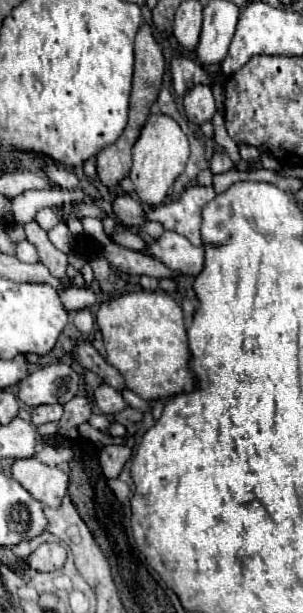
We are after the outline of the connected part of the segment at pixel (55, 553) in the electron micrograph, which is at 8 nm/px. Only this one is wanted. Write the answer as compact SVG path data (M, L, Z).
M43 543L27 557L27 563L37 571L55 571L65 565L65 559L67 551L61 543Z

